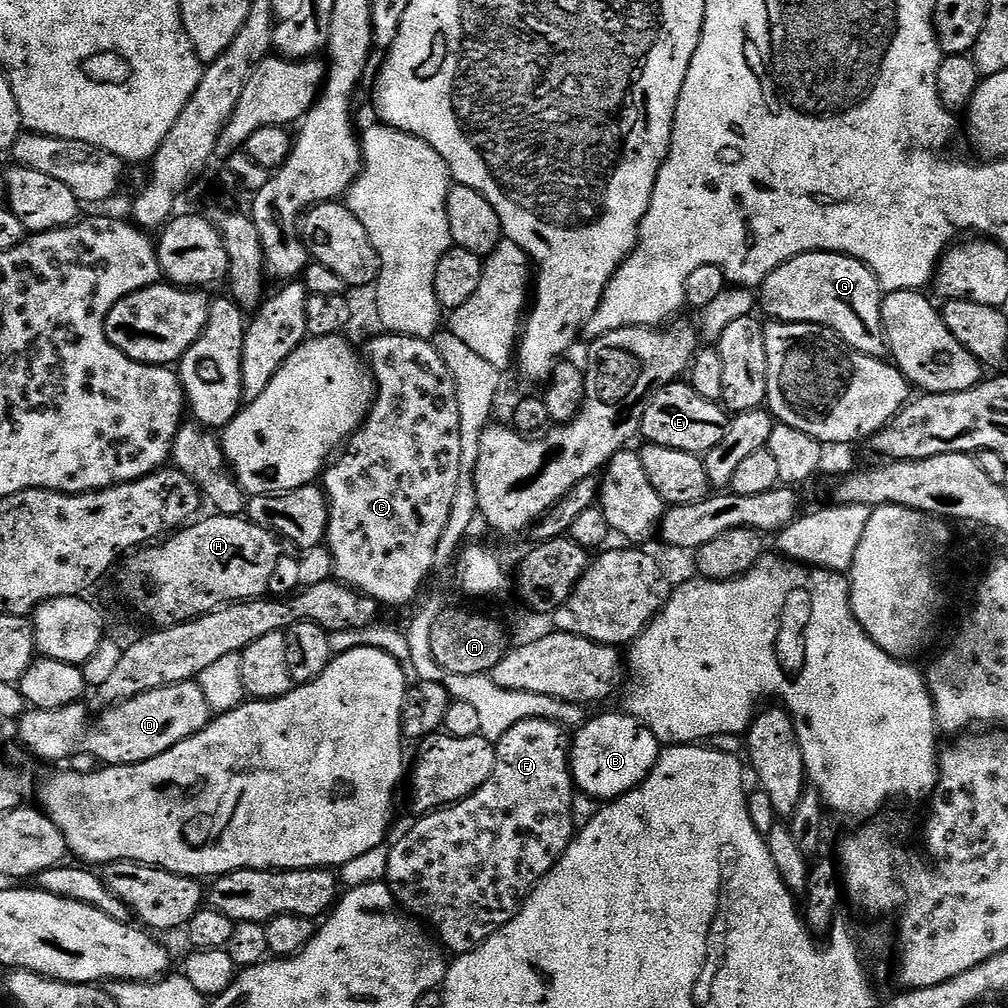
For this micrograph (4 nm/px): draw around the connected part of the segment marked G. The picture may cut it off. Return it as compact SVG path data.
M807 252L772 272L758 289L760 304L773 321L817 324L837 332L854 350L881 358L889 355L884 333L884 296L871 268L842 252Z

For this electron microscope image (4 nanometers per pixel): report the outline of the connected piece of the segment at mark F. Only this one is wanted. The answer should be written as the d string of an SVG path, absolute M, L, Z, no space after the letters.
M523 720L518 722L518 726L510 729L495 745L496 765L490 779L474 795L467 796L460 803L443 810L421 815L417 819L420 821L393 846L392 853L387 853L388 875L386 883L388 889L394 894L397 904L413 917L424 922L429 920L436 927L437 933L435 932L435 935L438 937L439 943L449 953L452 951L452 954L456 956L465 956L475 948L481 948L495 932L502 931L519 914L521 904L528 899L532 889L552 873L552 867L564 857L566 850L571 846L578 831L578 824L572 821L572 792L574 793L572 749L570 747L570 736L564 732L567 732L565 725L557 724L555 720Z

